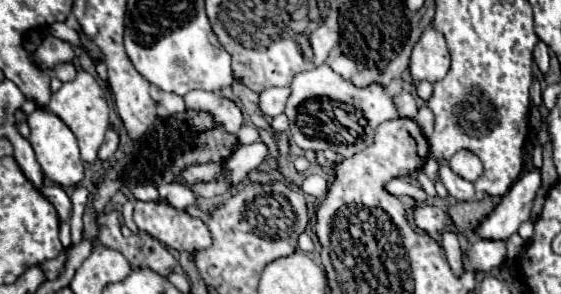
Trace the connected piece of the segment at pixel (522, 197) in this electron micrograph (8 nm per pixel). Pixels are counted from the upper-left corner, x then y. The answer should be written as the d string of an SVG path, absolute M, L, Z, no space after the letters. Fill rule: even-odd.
M534 169L520 177L502 197L500 205L480 223L476 233L484 239L508 239L518 227L530 219L532 201L542 185L540 171Z

